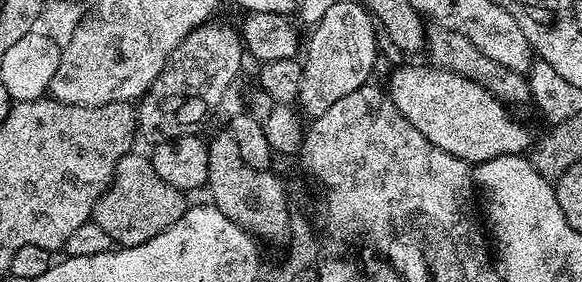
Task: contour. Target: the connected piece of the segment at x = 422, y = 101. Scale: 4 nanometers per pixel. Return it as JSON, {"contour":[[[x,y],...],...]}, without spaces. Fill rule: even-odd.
{"contour":[[[430,63],[409,64],[394,69],[389,95],[393,106],[433,146],[441,146],[449,154],[469,165],[502,156],[518,156],[532,147],[531,132],[514,116],[512,109],[502,104],[485,86],[477,86],[469,78]]]}

